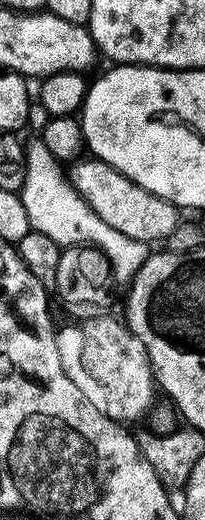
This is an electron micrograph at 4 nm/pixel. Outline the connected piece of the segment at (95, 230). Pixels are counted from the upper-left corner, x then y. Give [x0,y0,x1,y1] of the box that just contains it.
[20,138,148,286]

